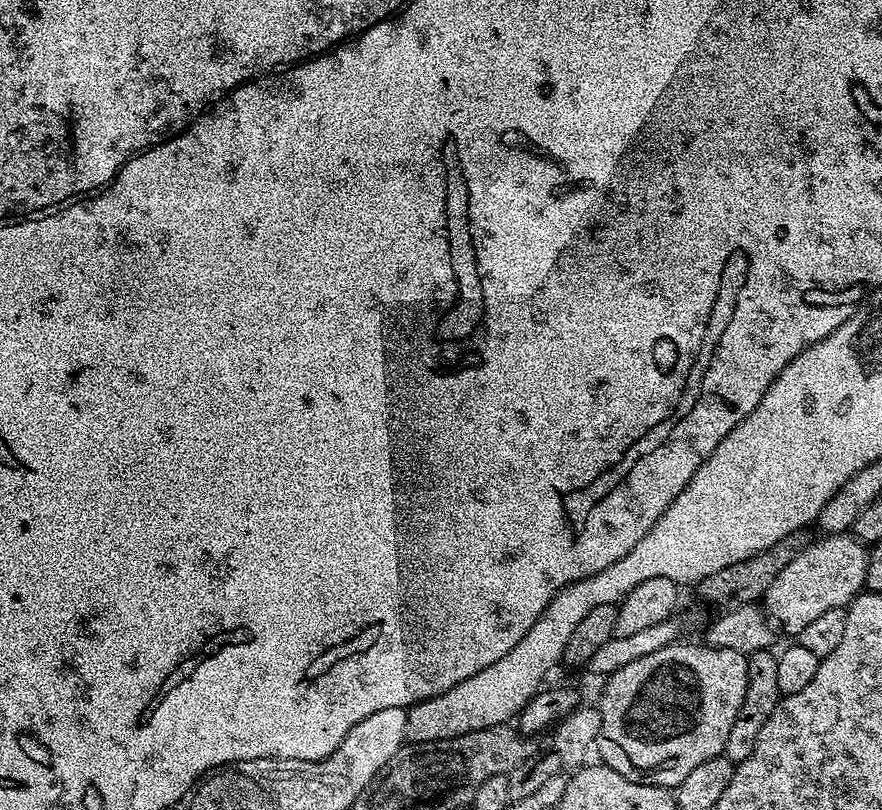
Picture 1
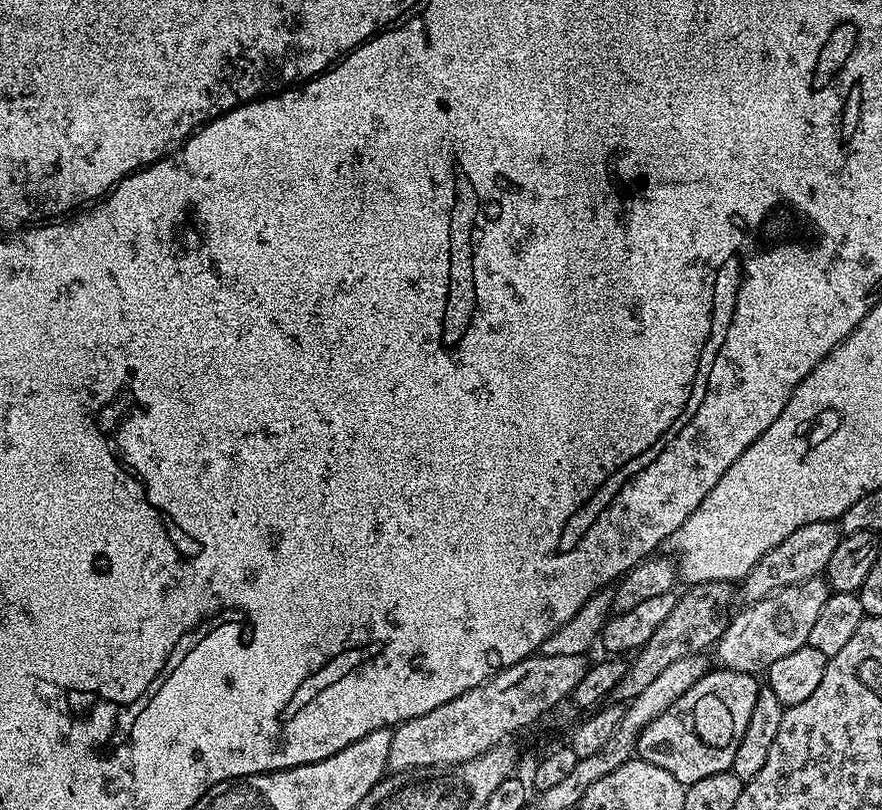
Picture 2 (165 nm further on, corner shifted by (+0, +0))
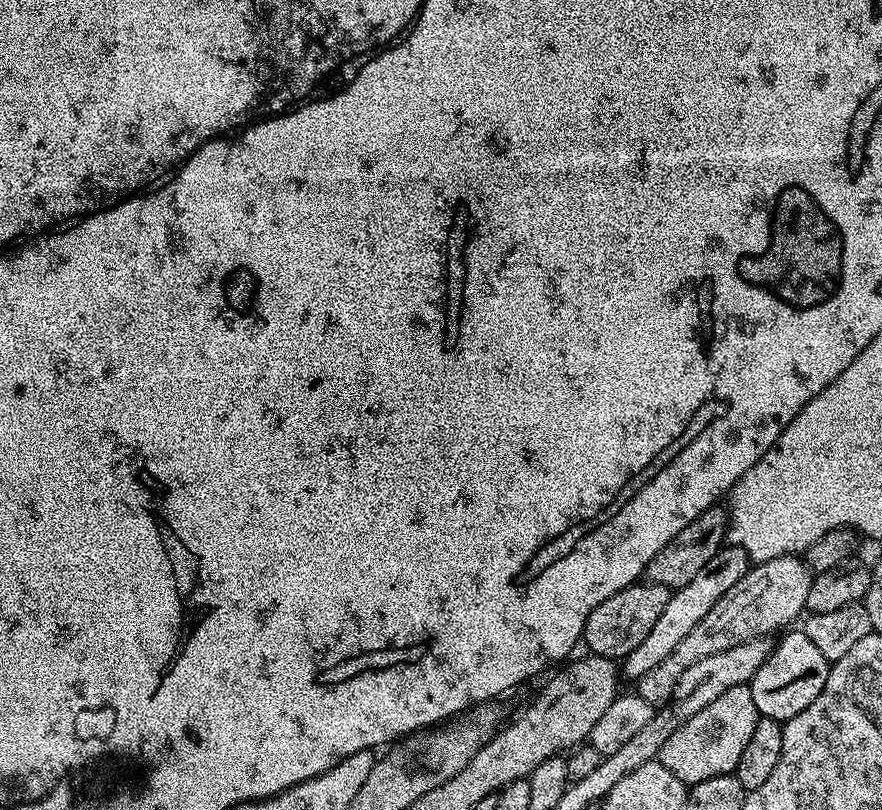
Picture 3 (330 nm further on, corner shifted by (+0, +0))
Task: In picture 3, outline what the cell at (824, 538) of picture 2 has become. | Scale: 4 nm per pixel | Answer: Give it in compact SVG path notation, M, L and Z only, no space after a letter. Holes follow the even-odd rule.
M799 555L770 558L770 562L762 562L749 567L748 573L740 579L738 586L731 588L716 603L714 610L710 610L710 614L706 614L706 618L702 618L702 622L698 622L698 626L694 626L694 630L690 630L690 634L686 634L686 638L682 638L682 642L678 642L674 654L670 654L670 658L666 658L663 662L658 662L658 666L654 666L654 670L642 674L642 678L635 681L635 695L646 698L646 702L650 702L653 706L667 705L674 694L674 686L678 686L678 678L682 678L684 671L690 666L694 666L694 662L698 662L710 654L722 654L722 650L730 650L734 646L745 644L748 640L768 638L773 635L771 632L779 633L781 630L787 629L791 625L788 623L796 619L799 621L806 609L806 598L810 594L812 577L813 573Z

